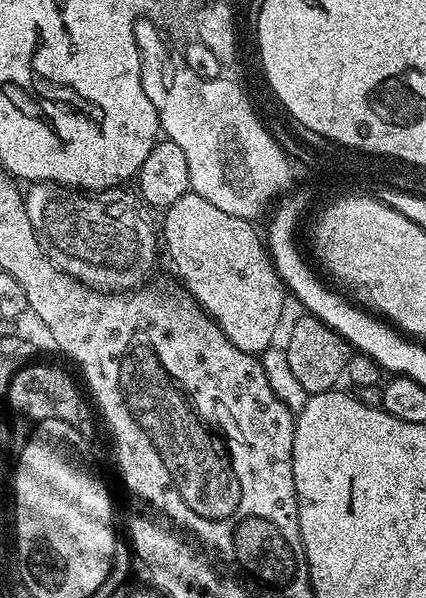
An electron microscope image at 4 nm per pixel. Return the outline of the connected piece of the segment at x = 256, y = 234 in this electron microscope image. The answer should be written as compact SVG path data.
M193 193L180 197L180 201L165 208L163 215L166 216L162 219L162 227L160 223L160 235L164 240L164 251L170 254L179 277L186 282L185 290L194 296L236 349L244 349L250 355L265 351L275 342L274 334L282 323L282 306L288 300L288 292L276 273L259 228L257 231L251 220L232 217L232 213L216 209L212 201L204 201L204 197Z

